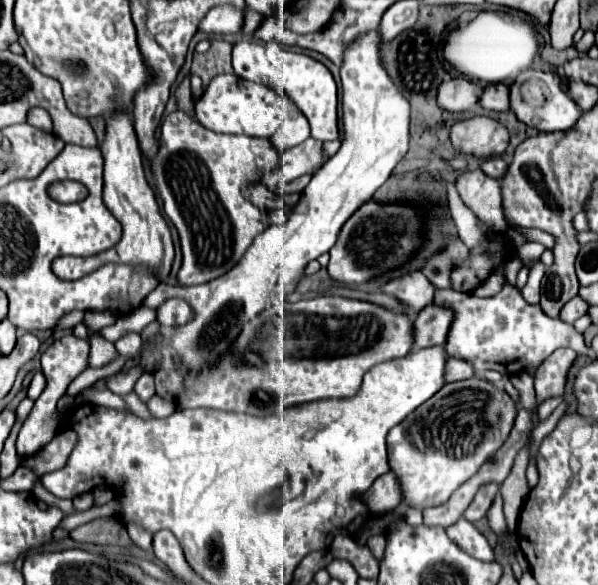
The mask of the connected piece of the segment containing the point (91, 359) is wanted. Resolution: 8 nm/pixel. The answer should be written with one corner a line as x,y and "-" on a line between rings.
94,336
94,344
90,346
90,356
88,356
88,368
102,368
116,358
118,350
114,348
114,344
106,342
100,336

